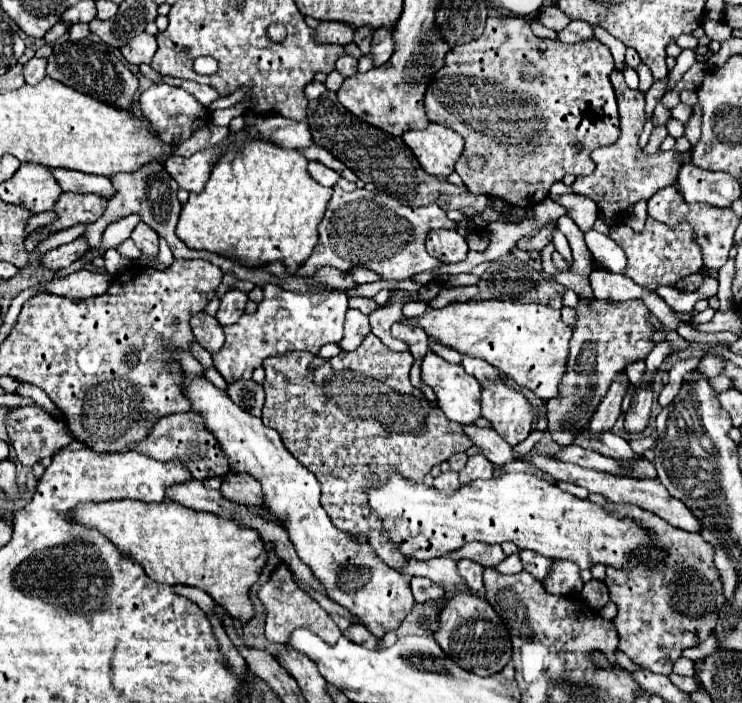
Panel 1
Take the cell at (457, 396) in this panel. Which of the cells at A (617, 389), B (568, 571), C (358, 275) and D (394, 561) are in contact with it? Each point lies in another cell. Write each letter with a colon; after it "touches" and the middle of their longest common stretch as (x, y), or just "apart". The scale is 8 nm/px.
A: apart
B: apart
C: apart
D: touches (448, 417)

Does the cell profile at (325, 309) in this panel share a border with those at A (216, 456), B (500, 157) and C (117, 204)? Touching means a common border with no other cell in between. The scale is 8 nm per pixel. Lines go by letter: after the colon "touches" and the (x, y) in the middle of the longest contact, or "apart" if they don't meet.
A: apart
B: apart
C: touches (291, 289)

